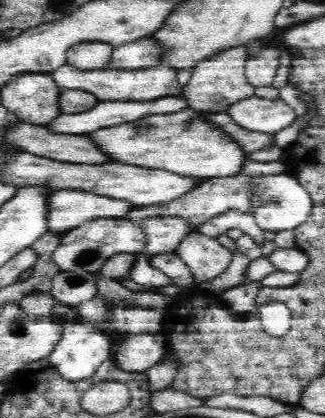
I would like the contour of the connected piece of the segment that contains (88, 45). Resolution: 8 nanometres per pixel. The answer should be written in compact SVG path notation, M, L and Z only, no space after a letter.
M81 41L72 45L66 53L66 64L78 70L108 67L113 46L105 41Z

